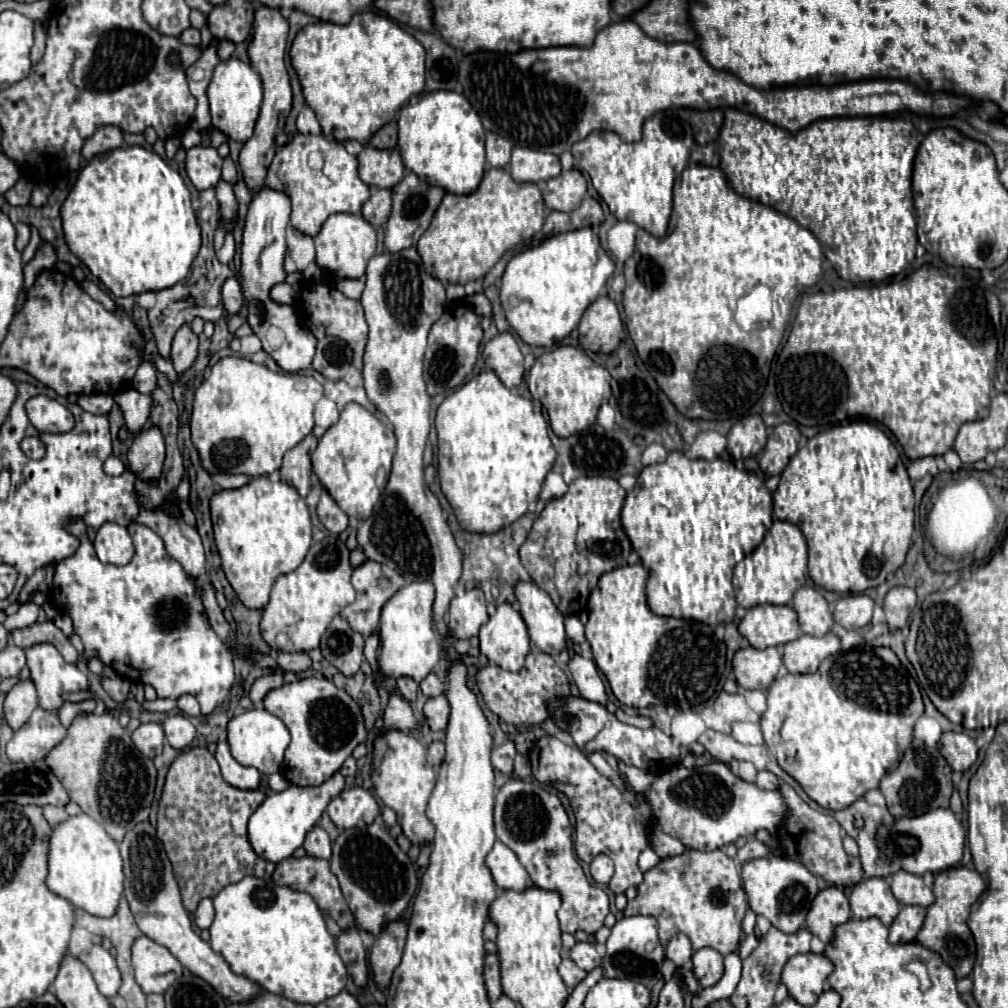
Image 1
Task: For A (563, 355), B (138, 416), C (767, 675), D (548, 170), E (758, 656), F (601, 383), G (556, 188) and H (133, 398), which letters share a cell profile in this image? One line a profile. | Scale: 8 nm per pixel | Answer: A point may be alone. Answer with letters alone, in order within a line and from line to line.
A F
B H
C E
D
G

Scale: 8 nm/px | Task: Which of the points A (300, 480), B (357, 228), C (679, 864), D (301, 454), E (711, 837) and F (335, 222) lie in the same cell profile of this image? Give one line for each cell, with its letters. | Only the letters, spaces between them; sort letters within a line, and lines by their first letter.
A D
B F
C
E

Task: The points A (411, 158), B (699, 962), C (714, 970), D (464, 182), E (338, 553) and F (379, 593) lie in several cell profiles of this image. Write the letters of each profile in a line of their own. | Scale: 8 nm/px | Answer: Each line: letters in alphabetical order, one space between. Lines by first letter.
A D
B C
E
F

